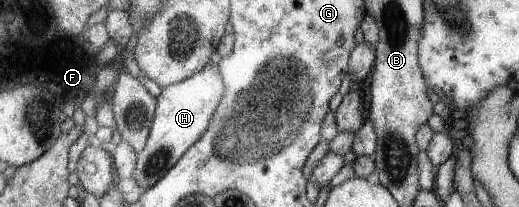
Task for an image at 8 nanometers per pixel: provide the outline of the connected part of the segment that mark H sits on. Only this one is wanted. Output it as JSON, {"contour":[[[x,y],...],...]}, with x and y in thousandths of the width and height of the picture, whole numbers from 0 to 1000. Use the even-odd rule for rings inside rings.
{"contour":[[[401,309],[366,372],[310,425],[281,700],[262,744],[252,845],[262,894],[277,918],[297,899],[353,758],[353,739],[399,628],[430,440],[430,377],[416,309]]]}

